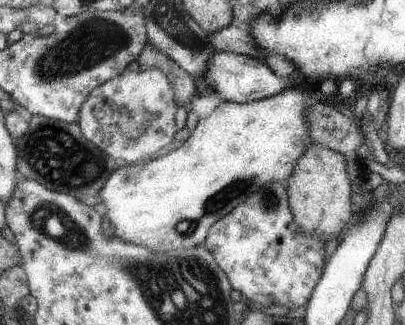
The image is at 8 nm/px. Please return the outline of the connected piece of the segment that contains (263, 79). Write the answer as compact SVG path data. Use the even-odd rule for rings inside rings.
M231 52L214 53L206 76L211 88L221 96L222 100L235 103L258 100L279 93L282 89L296 87L289 82L287 76L278 78L263 60Z

